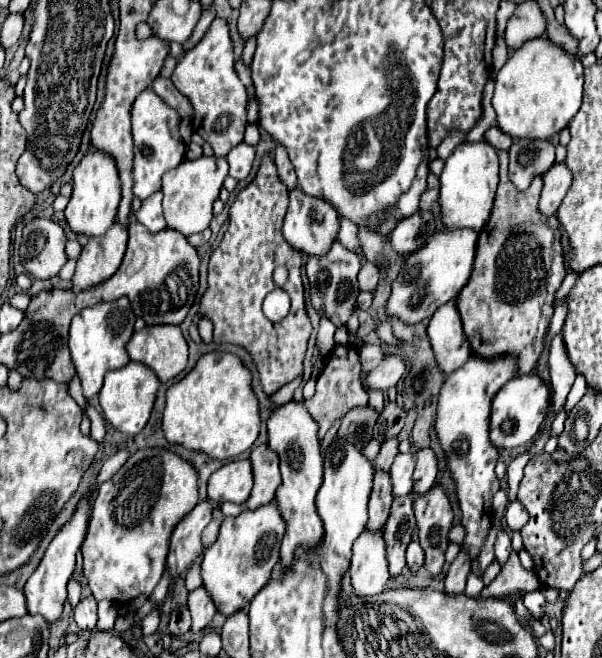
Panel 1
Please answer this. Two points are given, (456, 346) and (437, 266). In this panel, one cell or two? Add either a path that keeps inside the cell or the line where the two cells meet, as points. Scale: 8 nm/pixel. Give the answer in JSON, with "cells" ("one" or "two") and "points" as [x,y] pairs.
{"cells":"two","points":[[427,322],[433,317],[433,314],[435,314],[435,312],[442,305],[447,305],[447,302],[450,302],[451,300],[455,299]]}

